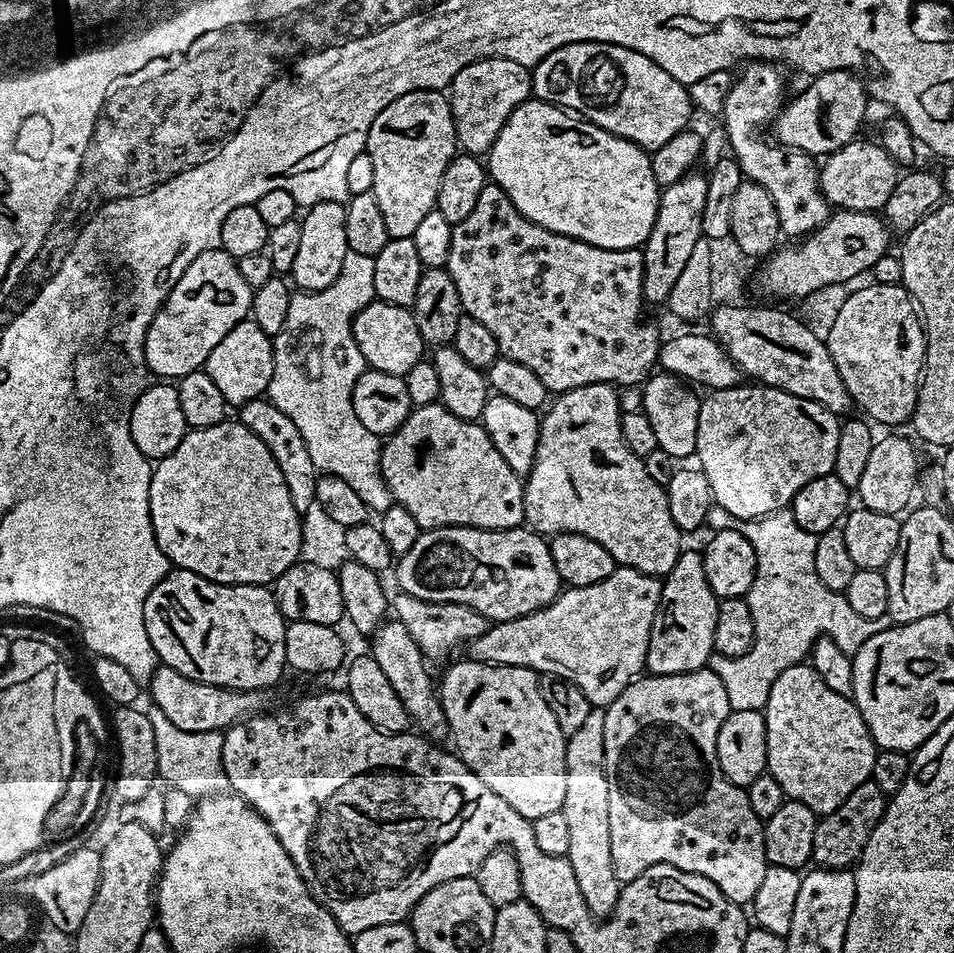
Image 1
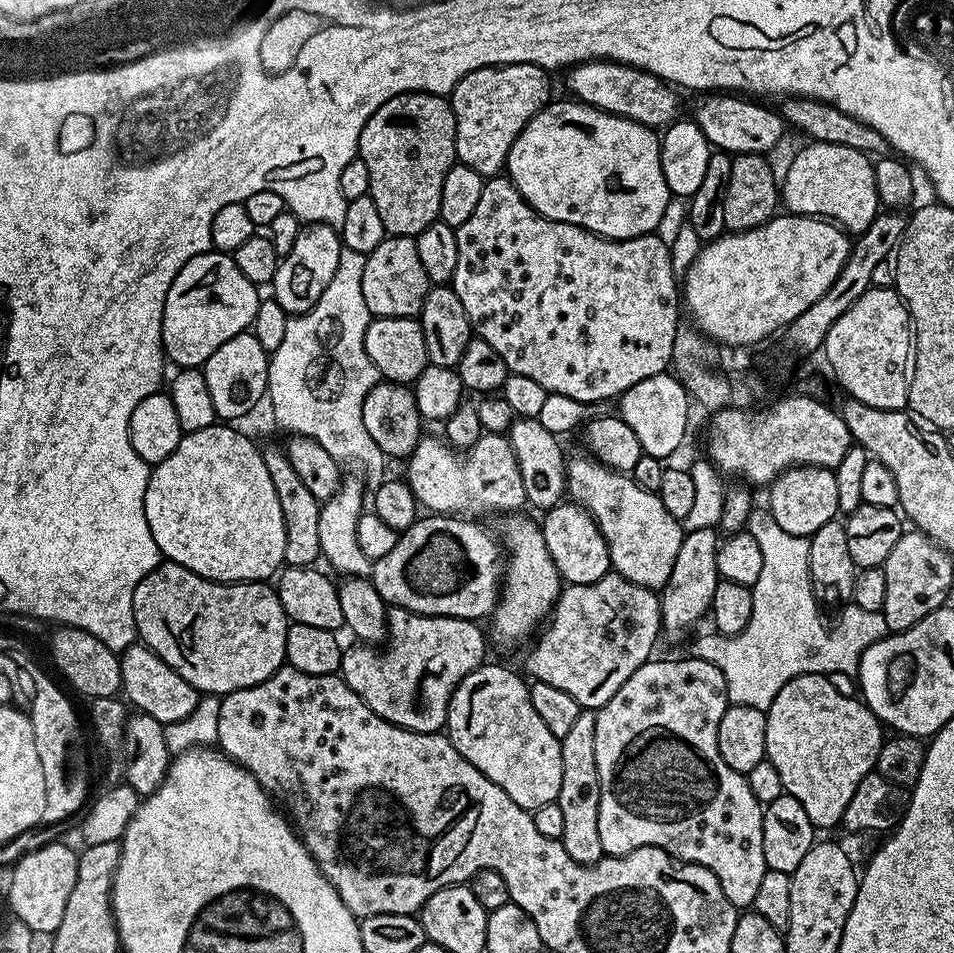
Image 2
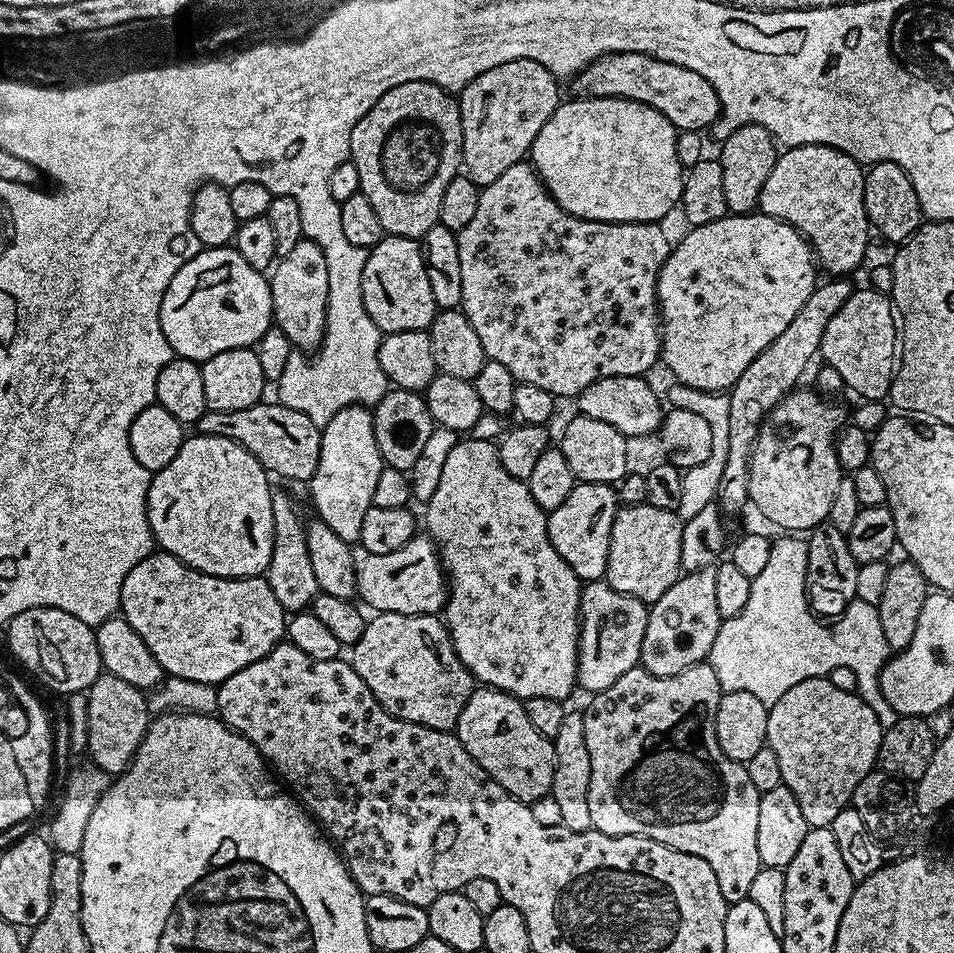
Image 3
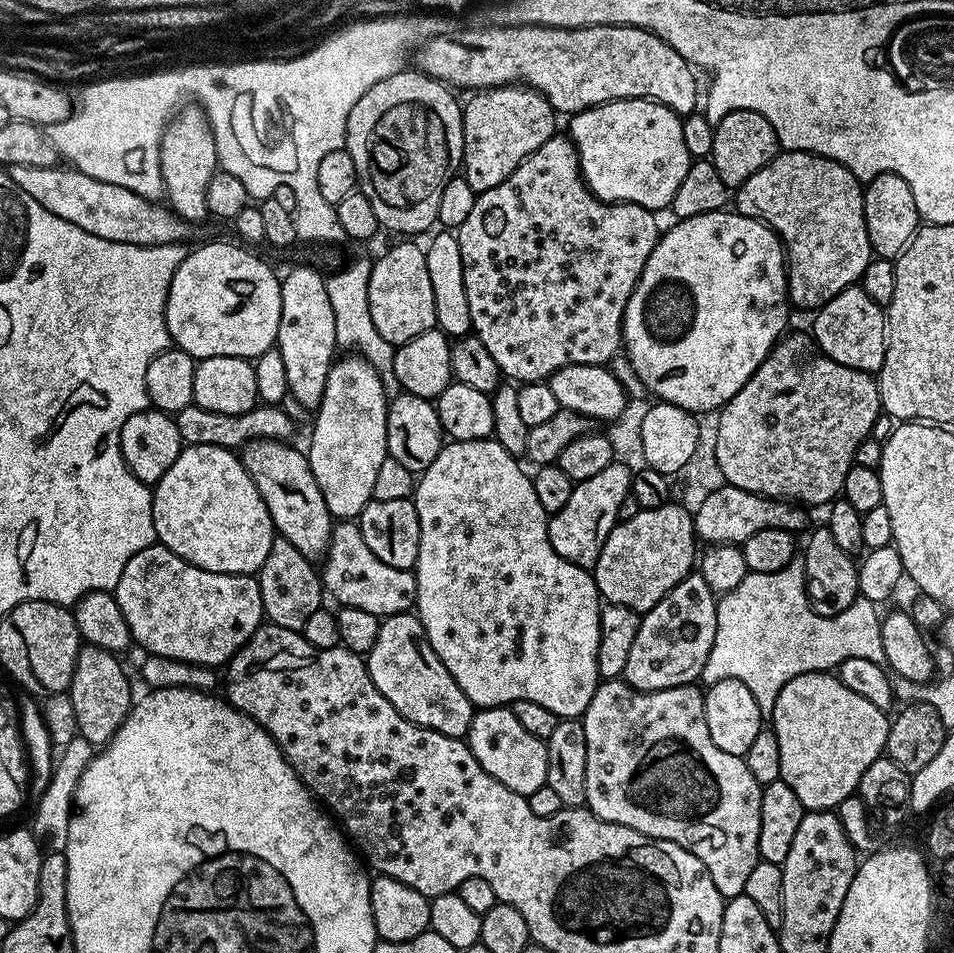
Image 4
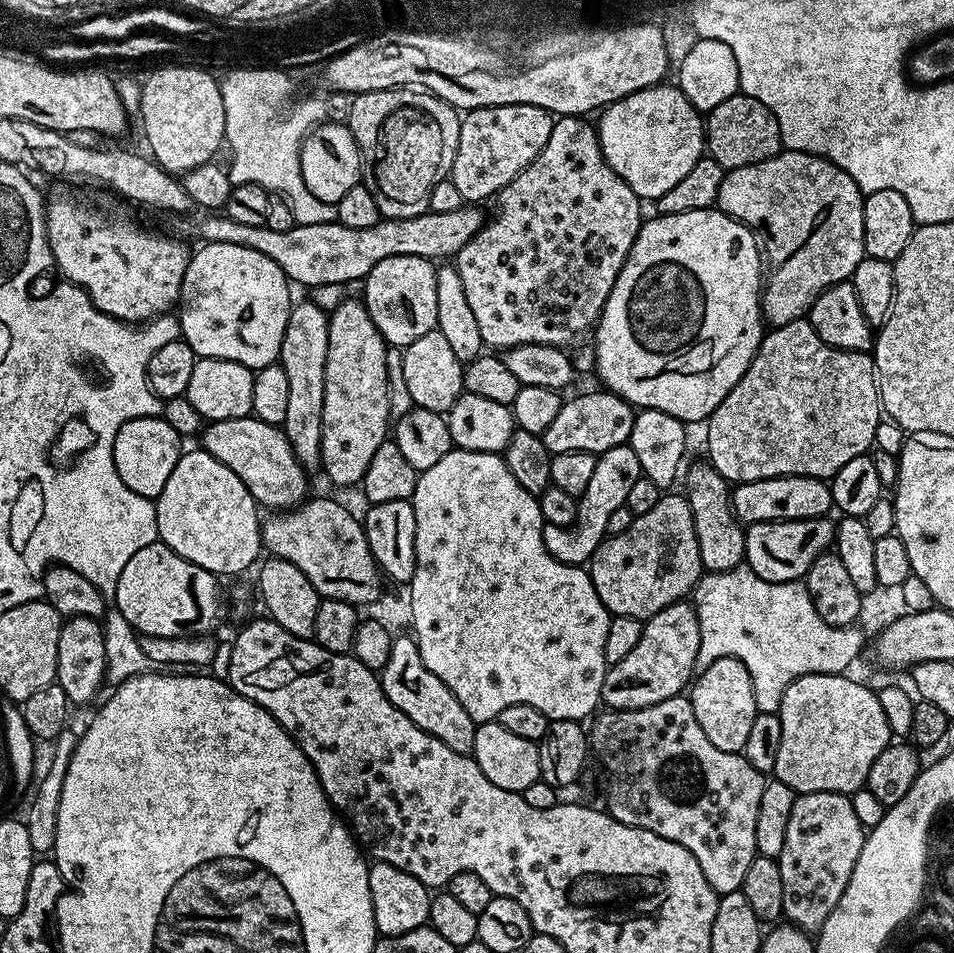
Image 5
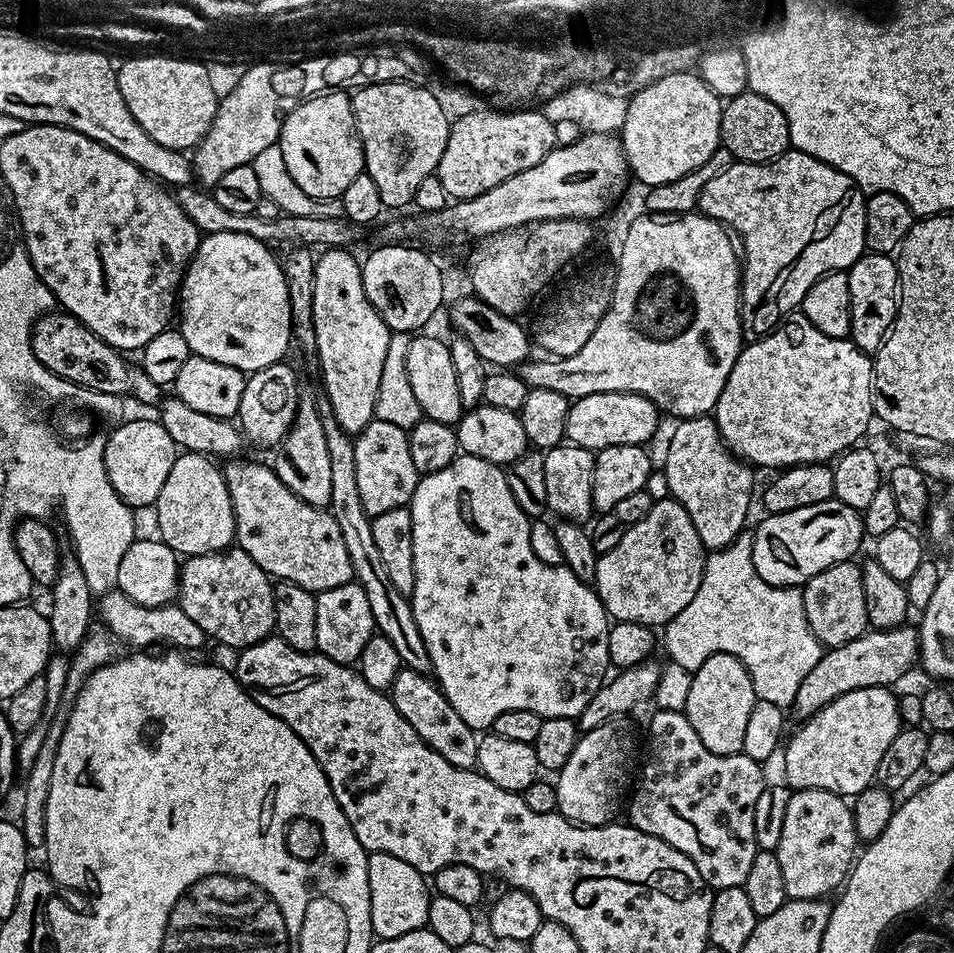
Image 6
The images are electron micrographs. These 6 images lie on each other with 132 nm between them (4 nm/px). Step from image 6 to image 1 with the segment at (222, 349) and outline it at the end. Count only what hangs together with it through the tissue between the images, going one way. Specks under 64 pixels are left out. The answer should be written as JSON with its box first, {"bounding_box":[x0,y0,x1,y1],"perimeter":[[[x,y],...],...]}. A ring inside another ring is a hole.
{"bounding_box":[144,247,253,378],"perimeter":[[[218,247],[198,254],[170,290],[154,322],[150,322],[144,343],[149,373],[156,378],[179,378],[201,371],[210,350],[251,313],[253,291],[246,286],[246,278],[242,278],[229,252]]]}

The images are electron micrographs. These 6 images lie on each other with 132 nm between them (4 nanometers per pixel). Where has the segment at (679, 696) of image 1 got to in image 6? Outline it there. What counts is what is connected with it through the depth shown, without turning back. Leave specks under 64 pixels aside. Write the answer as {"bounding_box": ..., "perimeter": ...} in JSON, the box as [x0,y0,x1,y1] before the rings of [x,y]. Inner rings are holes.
{"bounding_box":[627,710,766,888],"perimeter":[[[656,710],[653,713],[648,724],[648,761],[640,776],[640,785],[628,804],[627,819],[632,827],[656,836],[674,846],[674,850],[686,854],[686,858],[698,866],[698,874],[702,874],[709,888],[741,887],[758,851],[754,838],[754,806],[758,806],[758,794],[766,787],[761,761],[751,760],[743,754],[719,756],[706,750],[683,711]]]}

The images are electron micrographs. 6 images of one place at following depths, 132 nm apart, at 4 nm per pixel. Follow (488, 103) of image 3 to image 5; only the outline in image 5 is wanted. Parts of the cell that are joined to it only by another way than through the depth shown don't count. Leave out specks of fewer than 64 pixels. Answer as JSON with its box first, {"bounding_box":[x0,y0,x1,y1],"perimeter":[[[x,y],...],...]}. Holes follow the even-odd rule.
{"bounding_box":[450,106,554,202],"perimeter":[[[490,106],[473,108],[463,113],[458,134],[458,150],[450,179],[466,202],[480,202],[495,197],[546,146],[552,133],[554,117],[538,106]]]}

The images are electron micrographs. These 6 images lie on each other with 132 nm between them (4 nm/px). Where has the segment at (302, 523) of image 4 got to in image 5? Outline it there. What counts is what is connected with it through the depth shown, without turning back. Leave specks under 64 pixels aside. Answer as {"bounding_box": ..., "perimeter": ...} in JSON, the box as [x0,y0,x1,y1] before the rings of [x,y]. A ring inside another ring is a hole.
{"bounding_box":[198,414,309,510],"perimeter":[[[255,414],[243,416],[242,418],[226,418],[225,420],[214,420],[205,423],[198,440],[199,443],[204,443],[201,444],[203,451],[209,452],[215,460],[222,462],[222,465],[228,466],[230,470],[234,470],[234,473],[238,474],[238,478],[245,483],[246,489],[248,489],[261,509],[291,510],[297,504],[304,503],[309,495],[309,473],[305,472],[304,467],[298,462],[283,427],[270,422],[262,422]]]}

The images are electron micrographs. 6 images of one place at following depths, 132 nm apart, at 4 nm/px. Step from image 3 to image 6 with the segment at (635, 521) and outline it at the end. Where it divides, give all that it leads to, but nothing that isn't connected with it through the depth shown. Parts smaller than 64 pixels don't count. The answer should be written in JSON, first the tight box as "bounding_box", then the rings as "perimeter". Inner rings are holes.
{"bounding_box":[594,500,706,626],"perimeter":[[[657,500],[653,503],[650,514],[642,518],[642,522],[634,522],[625,527],[622,539],[618,546],[614,546],[614,550],[599,553],[594,587],[613,621],[663,626],[682,614],[682,609],[690,603],[690,598],[698,594],[698,586],[702,586],[705,559],[706,549],[702,538],[698,538],[698,530],[694,530],[694,522],[690,522],[690,514],[686,514],[684,507],[676,500]]]}

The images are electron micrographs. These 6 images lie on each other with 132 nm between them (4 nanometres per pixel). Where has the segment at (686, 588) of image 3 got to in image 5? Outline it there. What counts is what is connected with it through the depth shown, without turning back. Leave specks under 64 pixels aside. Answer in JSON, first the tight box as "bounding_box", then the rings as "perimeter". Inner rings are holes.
{"bounding_box":[600,601,701,712],"perimeter":[[[689,601],[672,603],[643,625],[638,645],[626,654],[622,662],[611,665],[604,673],[600,699],[609,709],[625,712],[656,705],[683,693],[695,675],[701,630],[695,607]]]}

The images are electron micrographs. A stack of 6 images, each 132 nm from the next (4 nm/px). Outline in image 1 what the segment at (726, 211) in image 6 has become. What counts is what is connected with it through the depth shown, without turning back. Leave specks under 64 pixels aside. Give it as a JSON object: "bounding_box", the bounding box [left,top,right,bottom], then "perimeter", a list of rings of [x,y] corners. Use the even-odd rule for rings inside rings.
{"bounding_box":[819,138,898,213],"perimeter":[[[857,138],[842,146],[819,165],[820,189],[829,205],[846,212],[879,213],[893,193],[898,179],[898,166],[878,142],[872,144]]]}

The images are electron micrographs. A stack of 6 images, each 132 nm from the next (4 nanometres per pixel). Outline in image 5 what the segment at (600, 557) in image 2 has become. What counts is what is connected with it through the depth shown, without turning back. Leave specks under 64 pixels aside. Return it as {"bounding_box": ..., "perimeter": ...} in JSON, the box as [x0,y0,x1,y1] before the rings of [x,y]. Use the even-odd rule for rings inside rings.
{"bounding_box":[544,444,641,565],"perimeter":[[[619,444],[610,450],[599,453],[594,481],[596,508],[577,507],[576,520],[568,528],[545,524],[544,541],[548,553],[563,564],[587,565],[598,550],[600,543],[608,536],[606,522],[609,520],[610,514],[614,514],[614,510],[618,510],[618,506],[628,503],[630,489],[634,487],[634,482],[638,482],[641,475],[639,456],[628,444]]]}

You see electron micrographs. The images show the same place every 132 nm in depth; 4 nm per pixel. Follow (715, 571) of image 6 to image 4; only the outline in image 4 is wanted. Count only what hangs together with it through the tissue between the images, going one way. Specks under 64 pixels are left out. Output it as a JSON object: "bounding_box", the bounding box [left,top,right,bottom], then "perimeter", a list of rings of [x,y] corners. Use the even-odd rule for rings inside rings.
{"bounding_box":[699,558,884,717],"perimeter":[[[793,558],[785,568],[777,572],[749,572],[746,578],[742,578],[742,582],[738,582],[738,586],[734,586],[734,590],[723,593],[717,599],[716,606],[717,633],[699,679],[705,685],[722,682],[726,678],[742,682],[742,686],[746,686],[746,690],[754,694],[754,702],[758,702],[761,717],[771,717],[782,686],[802,674],[836,670],[848,658],[866,658],[884,664],[880,629],[882,616],[881,613],[876,613],[879,612],[877,605],[858,598],[837,616],[818,615],[809,601],[799,559]]]}

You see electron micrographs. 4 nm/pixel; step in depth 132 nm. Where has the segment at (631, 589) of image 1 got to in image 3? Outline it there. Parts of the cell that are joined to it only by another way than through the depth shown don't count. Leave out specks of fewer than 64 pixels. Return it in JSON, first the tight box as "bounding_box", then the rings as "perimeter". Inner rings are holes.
{"bounding_box":[576,579,649,694],"perimeter":[[[607,579],[589,580],[580,590],[580,645],[576,682],[588,694],[614,686],[626,670],[641,663],[643,634],[646,631],[649,605],[630,594],[622,594],[609,586]]]}

